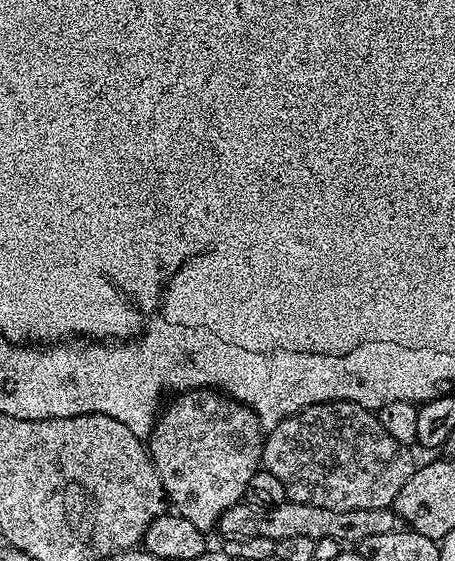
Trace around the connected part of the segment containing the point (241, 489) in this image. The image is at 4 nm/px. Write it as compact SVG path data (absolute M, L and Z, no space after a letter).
M194 389L174 394L170 399L173 400L170 403L168 400L167 406L158 414L153 432L147 437L149 456L153 458L165 498L172 510L187 517L191 525L209 533L216 528L223 513L231 509L231 505L246 498L251 477L262 466L261 454L265 448L266 432L253 408L243 406L238 399L230 399L220 390Z

